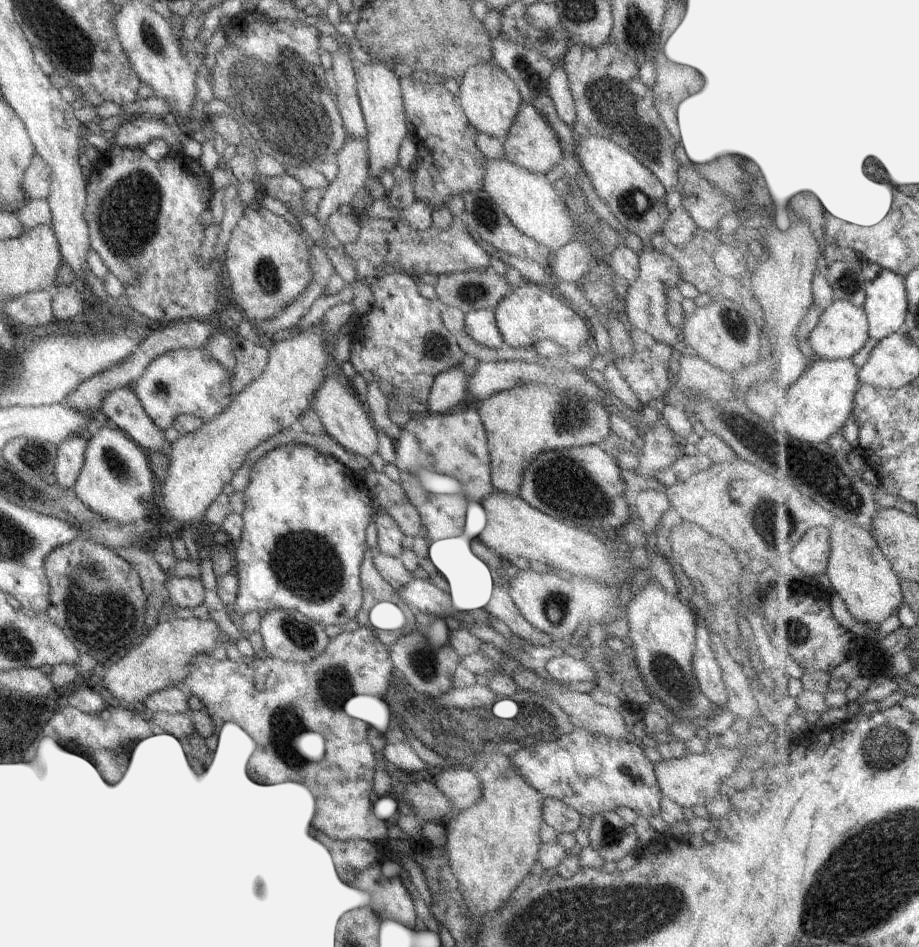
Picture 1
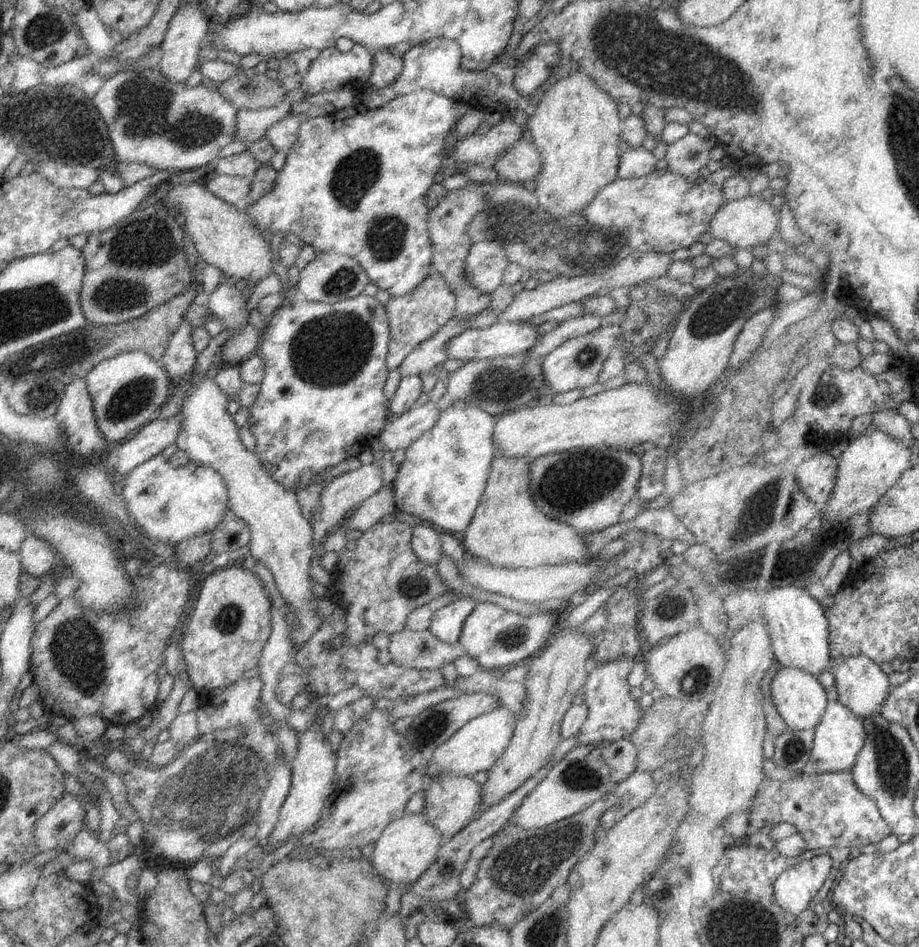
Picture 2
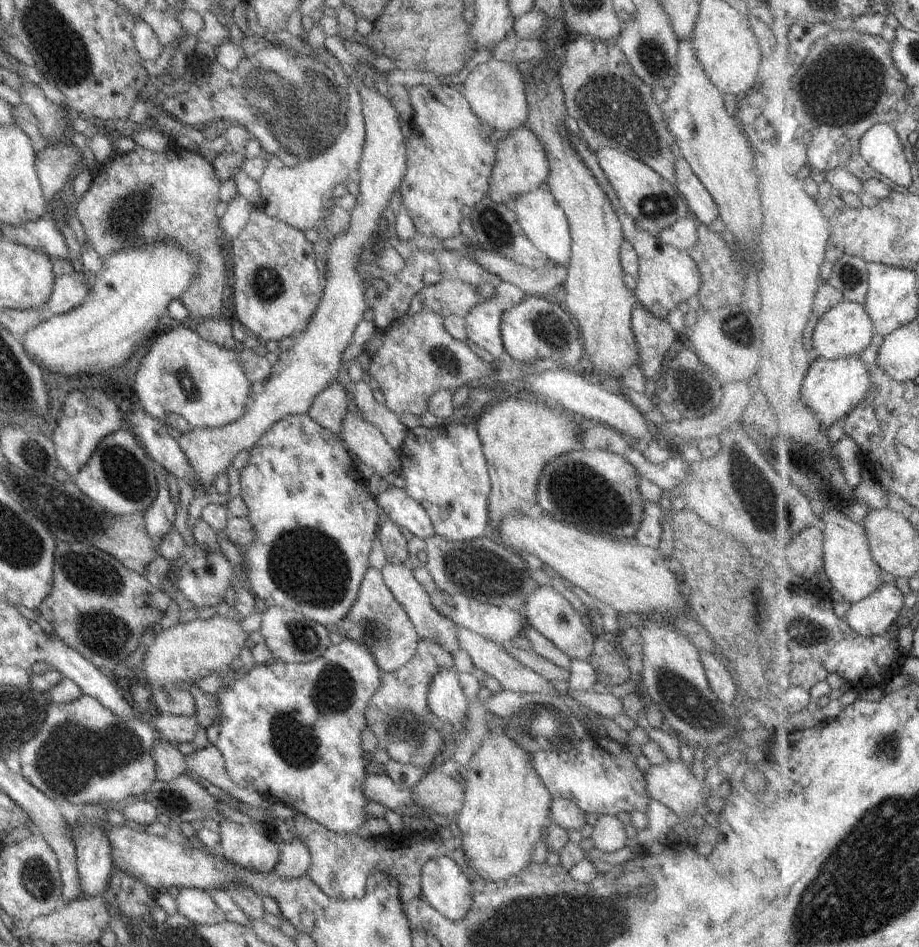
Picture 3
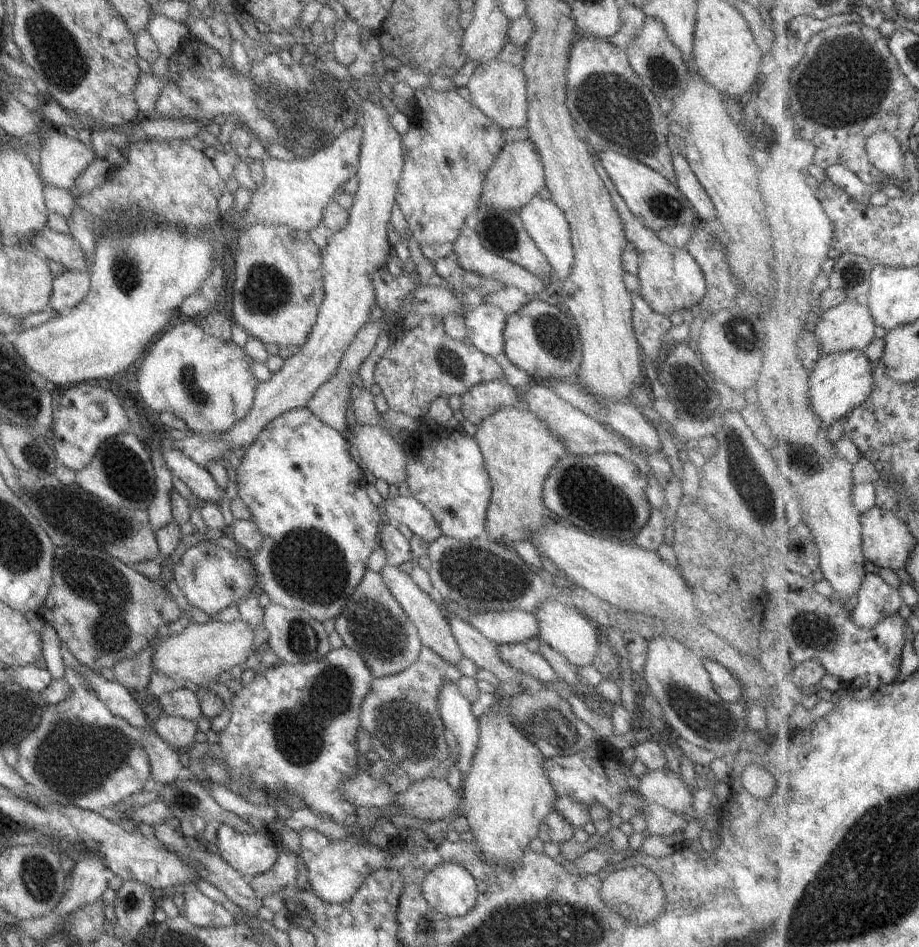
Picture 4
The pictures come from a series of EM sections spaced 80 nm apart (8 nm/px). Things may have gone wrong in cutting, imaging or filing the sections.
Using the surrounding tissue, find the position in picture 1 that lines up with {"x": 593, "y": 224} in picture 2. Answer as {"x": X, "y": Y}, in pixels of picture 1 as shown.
{"x": 534, "y": 747}

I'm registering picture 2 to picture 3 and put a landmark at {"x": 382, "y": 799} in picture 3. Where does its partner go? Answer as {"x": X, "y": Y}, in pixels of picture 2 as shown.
{"x": 456, "y": 139}

